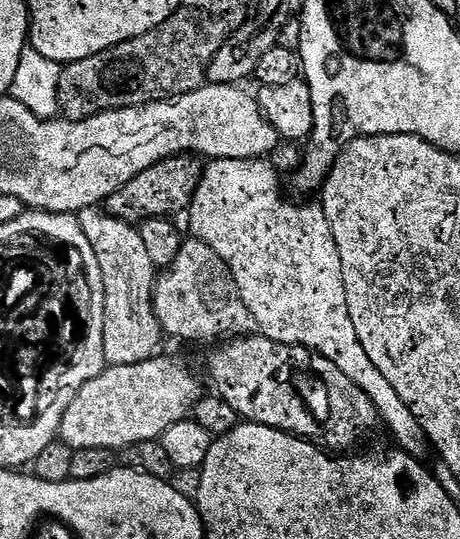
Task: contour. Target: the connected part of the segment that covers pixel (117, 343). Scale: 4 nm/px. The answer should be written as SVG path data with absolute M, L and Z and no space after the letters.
M94 207L79 212L78 218L82 233L90 241L90 249L94 249L94 257L98 257L98 269L102 269L106 361L117 367L153 358L161 350L162 340L162 328L152 304L158 269L150 261L150 253L146 253L139 230Z

